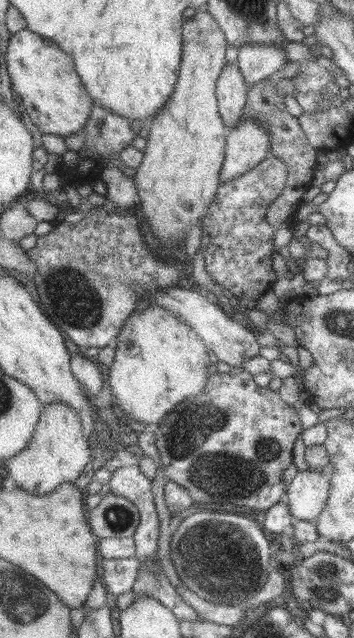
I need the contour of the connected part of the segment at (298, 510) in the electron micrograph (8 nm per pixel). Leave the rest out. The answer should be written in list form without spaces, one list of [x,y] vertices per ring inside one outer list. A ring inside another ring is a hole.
[[[298,471],[295,477],[291,480],[289,485],[286,485],[287,493],[287,506],[289,506],[289,512],[294,516],[296,520],[303,520],[312,522],[313,519],[317,519],[317,516],[321,514],[321,511],[325,509],[325,501],[329,497],[329,474],[320,473],[317,471]]]

